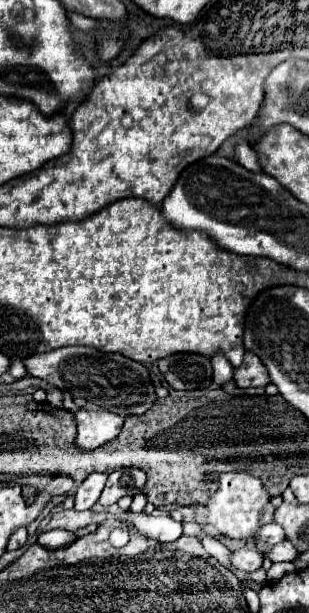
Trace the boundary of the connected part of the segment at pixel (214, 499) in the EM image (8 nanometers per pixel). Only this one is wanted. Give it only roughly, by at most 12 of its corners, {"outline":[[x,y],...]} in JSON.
{"outline":[[227,472],[203,506],[223,536],[253,544],[269,502],[261,480]]}

